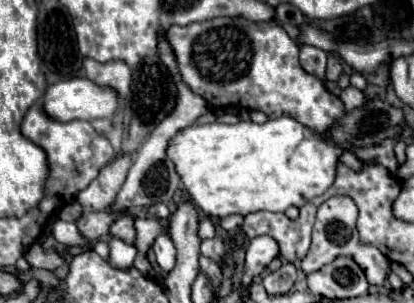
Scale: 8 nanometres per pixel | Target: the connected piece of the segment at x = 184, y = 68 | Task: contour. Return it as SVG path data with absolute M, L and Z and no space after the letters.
M217 16L205 22L193 22L187 26L171 26L167 30L167 40L173 48L179 76L181 80L205 98L205 102L213 108L227 108L227 106L239 106L245 110L261 110L269 118L279 116L291 116L303 126L311 128L315 134L327 134L341 122L341 118L347 114L343 102L339 96L331 94L323 82L319 82L315 76L307 74L297 60L299 46L289 40L287 32L280 26L276 19L267 22L249 22L247 18L231 18L231 16Z

